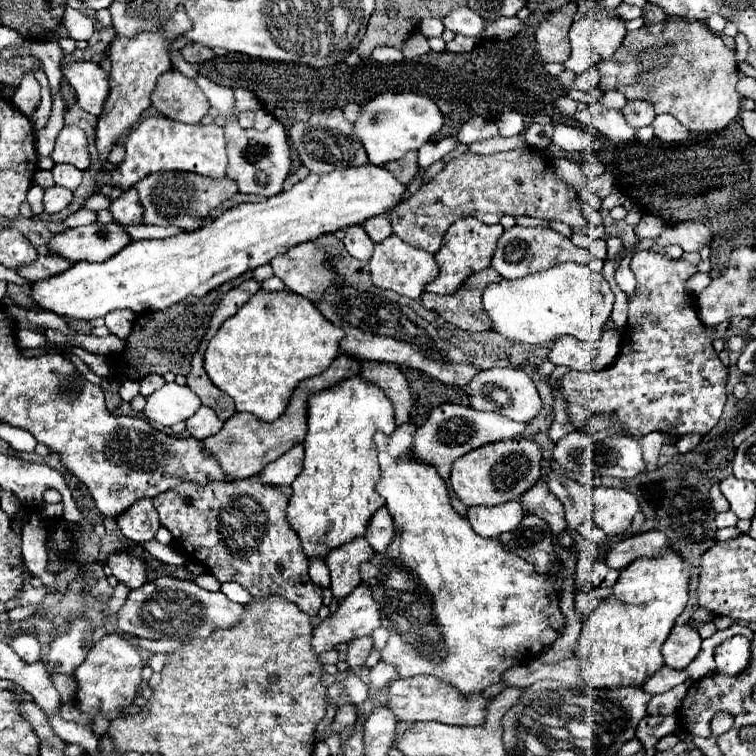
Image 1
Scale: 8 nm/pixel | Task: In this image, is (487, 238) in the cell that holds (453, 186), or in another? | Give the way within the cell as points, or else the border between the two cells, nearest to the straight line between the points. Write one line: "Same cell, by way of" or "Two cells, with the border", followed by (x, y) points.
Two cells, with the border (434, 255), (439, 251), (443, 236), (449, 229), (449, 226), (463, 218), (477, 218), (477, 220), (490, 225), (499, 223)

